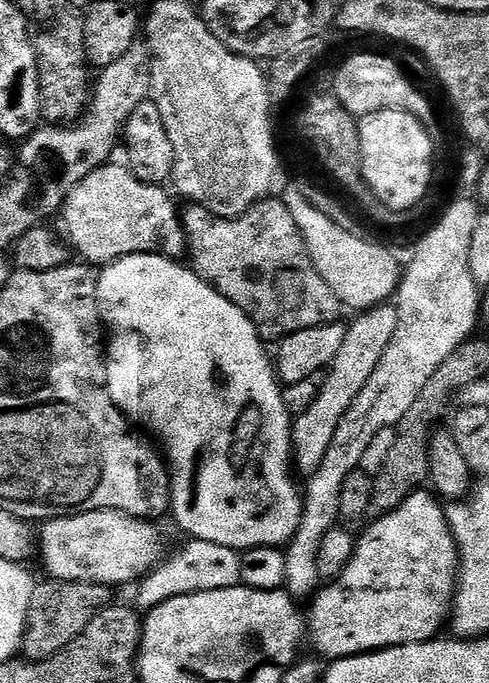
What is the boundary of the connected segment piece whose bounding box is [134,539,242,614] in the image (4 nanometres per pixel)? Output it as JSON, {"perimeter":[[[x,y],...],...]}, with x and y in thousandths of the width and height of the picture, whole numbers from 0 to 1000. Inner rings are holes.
{"perimeter":[[[387,789],[378,802],[319,827],[276,862],[276,889],[301,899],[331,887],[331,881],[348,881],[348,876],[387,873],[429,864],[470,864],[495,855],[495,814],[470,799],[446,799],[446,794],[413,794]],[[286,861],[286,862],[284,862]]]}

